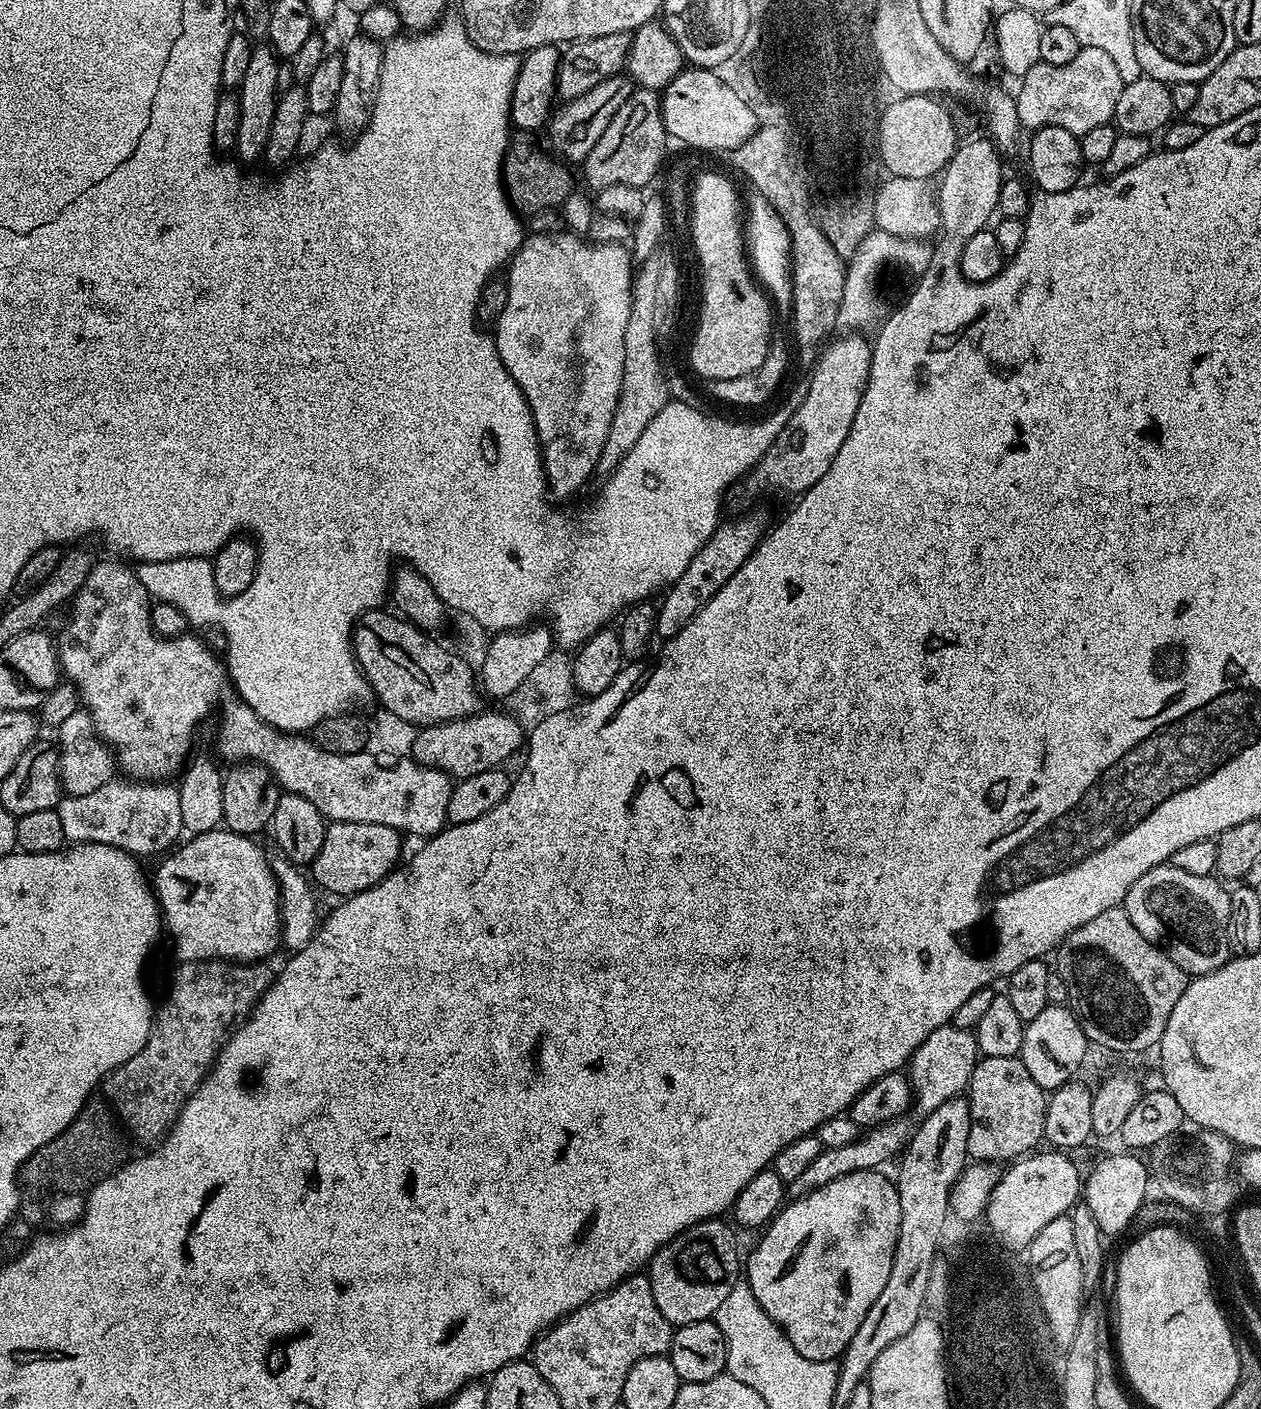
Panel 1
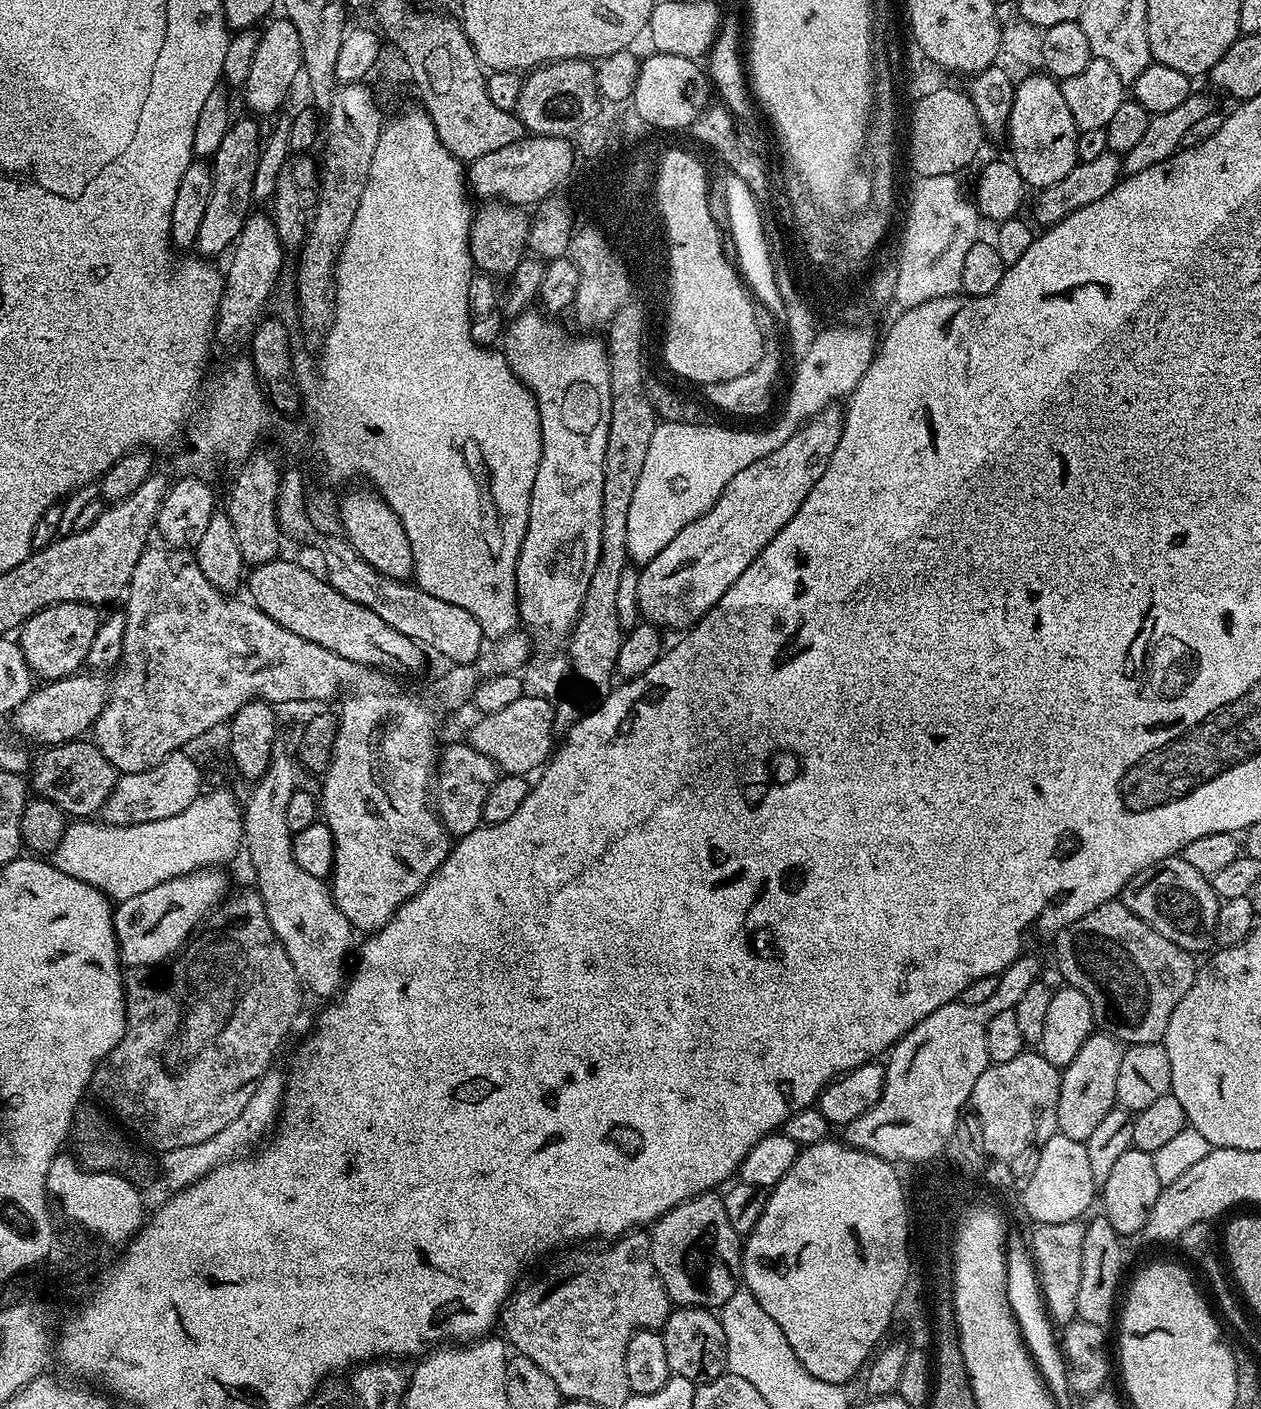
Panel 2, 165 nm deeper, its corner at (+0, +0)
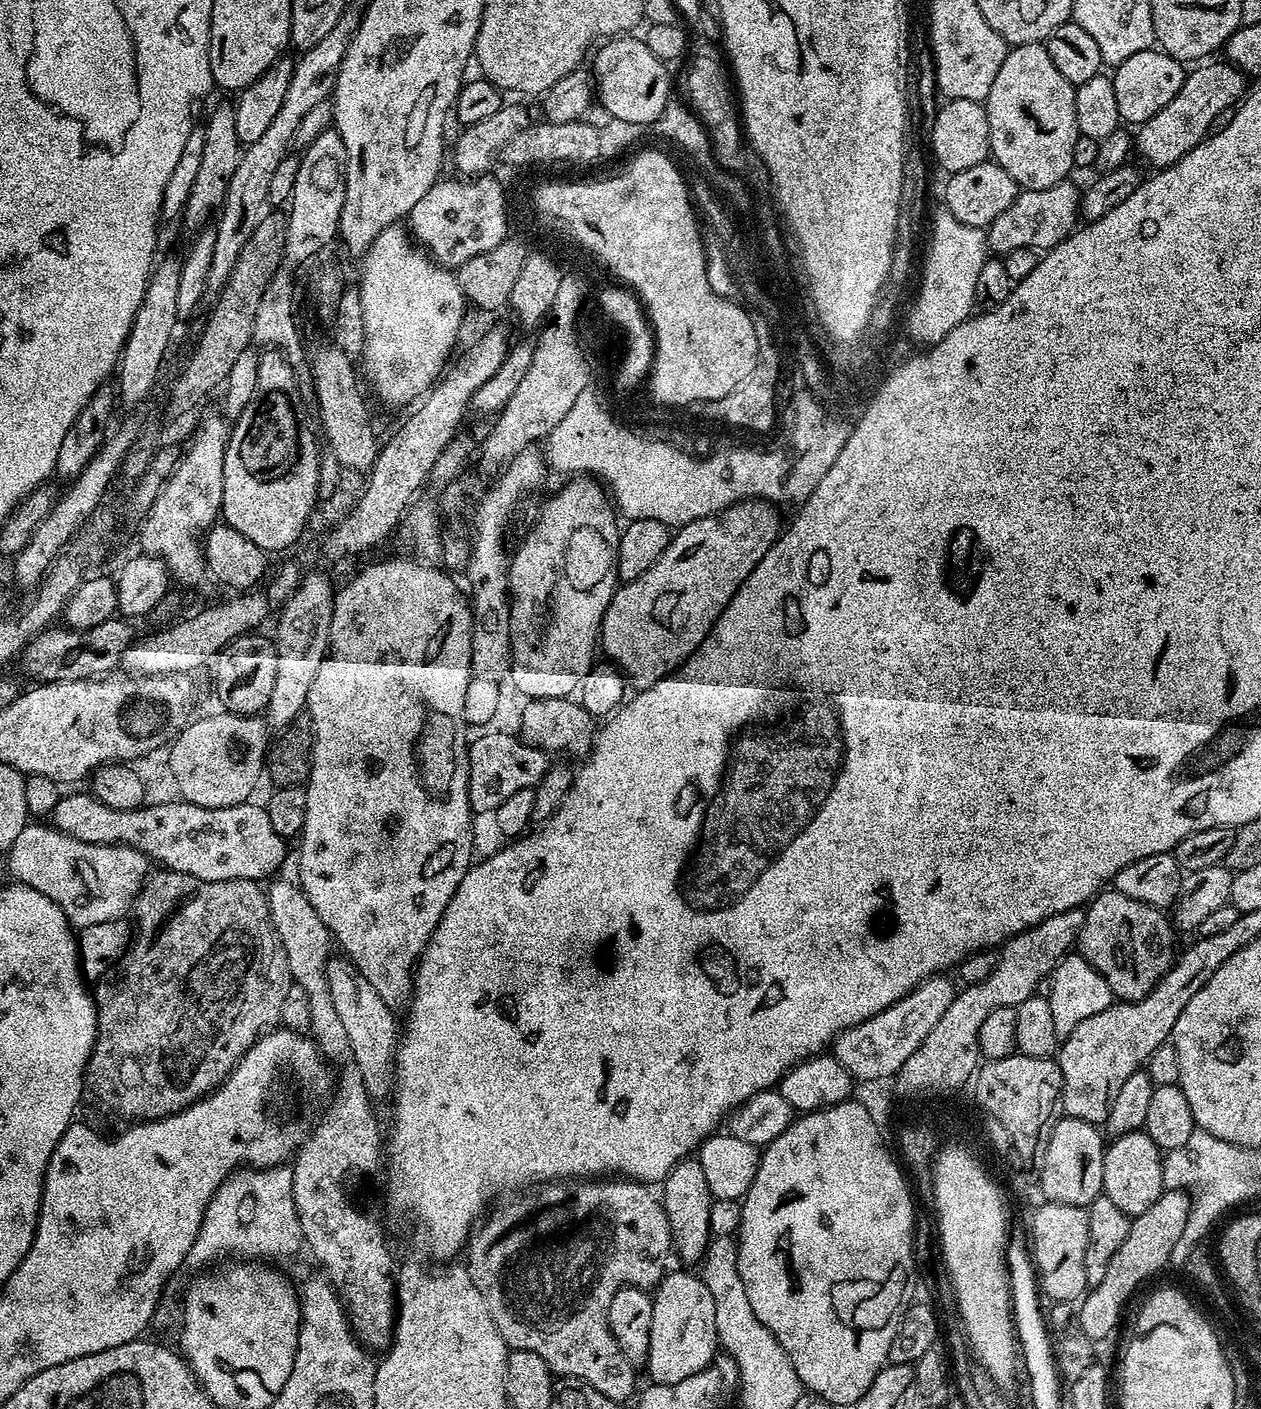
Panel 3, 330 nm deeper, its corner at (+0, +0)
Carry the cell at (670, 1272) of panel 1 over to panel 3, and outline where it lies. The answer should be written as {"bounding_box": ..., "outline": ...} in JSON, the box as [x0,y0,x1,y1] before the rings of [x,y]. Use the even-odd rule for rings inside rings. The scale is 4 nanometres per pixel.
{"bounding_box":[662,1159,713,1266],"outline":[[[699,1159],[680,1160],[670,1170],[670,1174],[662,1181],[662,1203],[666,1210],[666,1218],[672,1231],[672,1247],[675,1255],[685,1260],[685,1265],[696,1266],[704,1258],[708,1241],[712,1236],[710,1230],[710,1206],[713,1196],[710,1186],[706,1186],[706,1174],[702,1171]]]}

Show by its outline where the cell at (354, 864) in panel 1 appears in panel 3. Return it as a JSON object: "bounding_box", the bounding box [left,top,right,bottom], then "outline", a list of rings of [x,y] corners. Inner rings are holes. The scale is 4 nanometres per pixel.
{"bounding_box":[50,792,288,882],"outline":[[[76,792],[73,796],[61,795],[58,806],[54,806],[50,817],[51,827],[64,832],[70,838],[80,839],[86,843],[125,844],[137,848],[149,861],[156,863],[157,860],[160,863],[157,865],[170,872],[190,874],[194,878],[202,878],[202,882],[227,880],[264,882],[279,873],[276,871],[283,866],[284,859],[288,856],[288,848],[284,845],[287,844],[285,837],[280,836],[278,830],[274,830],[273,824],[270,823],[270,814],[263,803],[245,802],[226,806],[224,809],[207,809],[206,806],[175,802],[141,806],[132,812],[123,812],[106,806],[98,797],[84,792]]]}

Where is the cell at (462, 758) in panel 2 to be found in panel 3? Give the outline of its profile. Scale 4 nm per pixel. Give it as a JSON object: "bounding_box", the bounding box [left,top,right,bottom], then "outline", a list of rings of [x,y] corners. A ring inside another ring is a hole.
{"bounding_box":[468,735,549,813],"outline":[[[477,735],[468,745],[468,797],[473,813],[495,813],[496,808],[502,806],[502,802],[506,802],[506,798],[512,797],[518,790],[535,788],[543,776],[547,774],[549,765],[549,753],[542,751],[541,748],[533,748],[531,744],[525,744],[519,735]]]}

